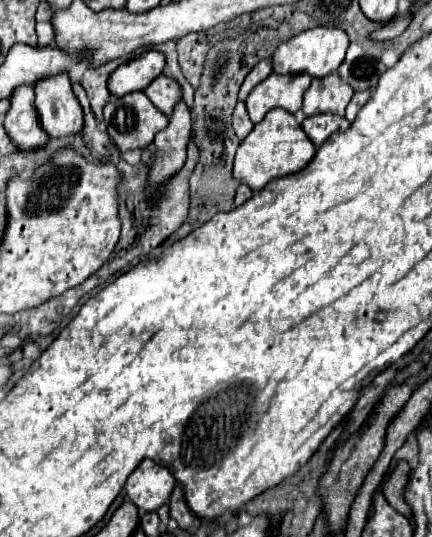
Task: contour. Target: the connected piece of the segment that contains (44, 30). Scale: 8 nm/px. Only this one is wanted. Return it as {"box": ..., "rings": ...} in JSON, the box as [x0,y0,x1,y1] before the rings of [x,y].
{"box":[36,22,54,46],"rings":[[[38,22],[36,32],[38,32],[38,46],[48,46],[54,40],[54,28],[50,22]]]}

